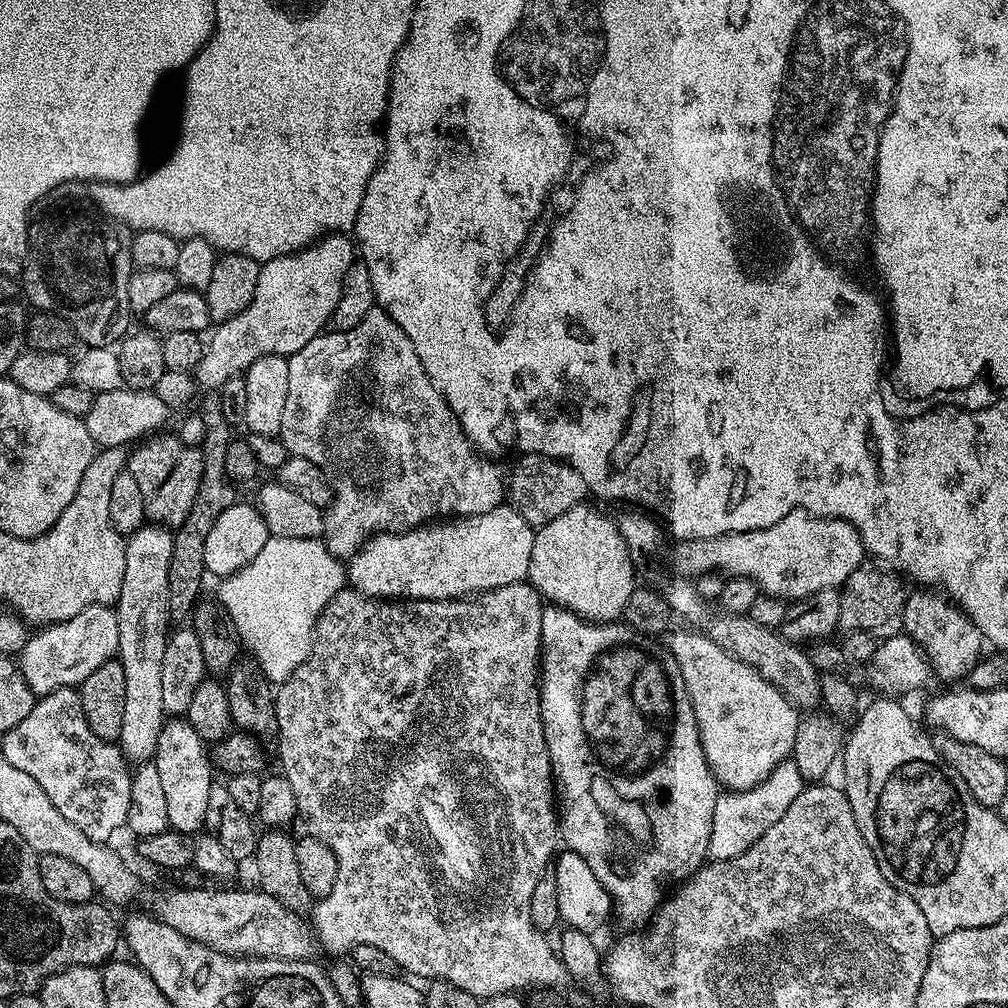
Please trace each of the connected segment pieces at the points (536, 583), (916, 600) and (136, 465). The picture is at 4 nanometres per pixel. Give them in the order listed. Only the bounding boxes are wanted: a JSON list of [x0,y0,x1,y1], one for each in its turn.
[[527,503,636,623],[902,590,986,680],[126,434,203,529]]

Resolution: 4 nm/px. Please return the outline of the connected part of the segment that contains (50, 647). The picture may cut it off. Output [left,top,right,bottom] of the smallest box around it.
[18,604,118,698]

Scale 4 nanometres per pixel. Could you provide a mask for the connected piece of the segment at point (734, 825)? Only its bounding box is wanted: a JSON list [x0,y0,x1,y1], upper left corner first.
[708,762,806,860]

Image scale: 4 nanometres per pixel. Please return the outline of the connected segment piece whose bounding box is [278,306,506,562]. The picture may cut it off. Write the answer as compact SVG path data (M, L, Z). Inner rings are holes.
M373 306L370 314L345 332L333 332L325 330L315 336L302 350L298 350L293 356L287 357L290 366L290 390L286 394L286 406L282 409L282 426L279 439L286 446L289 456L301 456L310 458L314 466L324 471L329 484L332 486L332 502L324 512L324 535L322 537L325 546L341 562L352 559L352 555L369 540L381 535L393 532L408 532L411 528L419 528L421 524L439 522L445 518L459 518L462 516L477 516L486 514L490 510L501 507L506 500L506 480L500 477L499 468L491 459L485 458L477 452L476 445L469 440L468 435L462 430L458 418L450 410L444 395L430 382L430 374L422 366L418 354L414 354L414 342L406 338L406 334L394 322L384 309Z

